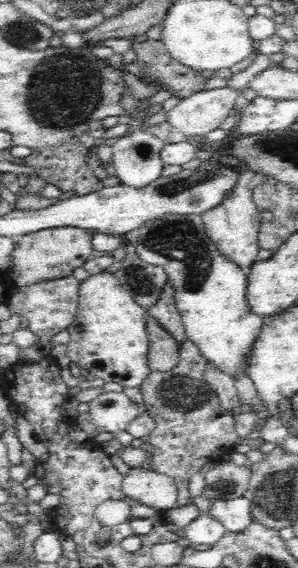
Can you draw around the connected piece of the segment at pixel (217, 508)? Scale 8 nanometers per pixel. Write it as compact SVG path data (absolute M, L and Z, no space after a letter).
M244 495L234 500L213 500L204 513L222 523L227 531L242 530L252 518L250 500Z

